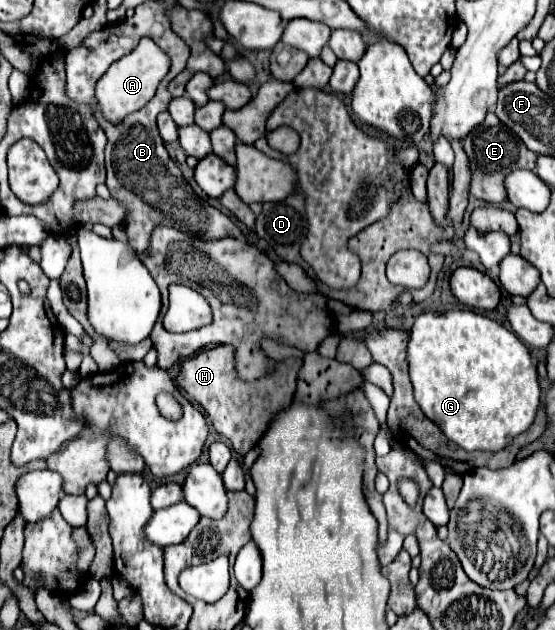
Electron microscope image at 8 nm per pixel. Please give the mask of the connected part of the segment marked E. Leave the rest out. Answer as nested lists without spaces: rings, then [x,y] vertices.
[[[493,112],[487,114],[483,124],[479,124],[477,128],[473,128],[473,132],[469,132],[469,136],[463,140],[463,144],[465,144],[465,152],[469,156],[471,174],[473,174],[471,194],[475,198],[481,198],[491,204],[499,204],[507,198],[505,188],[503,188],[503,178],[509,172],[519,170],[519,168],[527,168],[527,170],[535,168],[537,154],[529,152],[529,148],[525,148],[525,144],[521,144],[521,140],[517,140],[517,136],[513,136],[513,132],[507,134],[505,124],[501,124]]]

